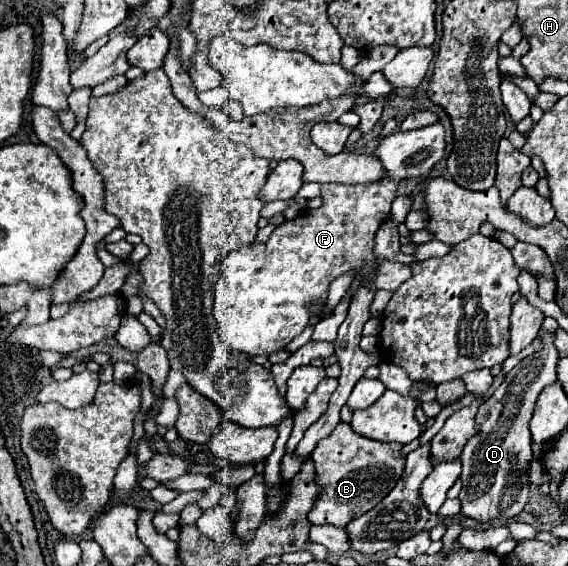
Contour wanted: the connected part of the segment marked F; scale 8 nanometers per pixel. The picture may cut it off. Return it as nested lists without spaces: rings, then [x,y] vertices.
[[[440,123],[428,125],[416,131],[396,131],[380,139],[378,147],[372,153],[380,159],[384,167],[384,177],[376,183],[364,185],[340,185],[328,183],[322,185],[322,207],[306,209],[296,219],[284,221],[278,225],[266,243],[252,243],[234,251],[226,257],[226,263],[220,269],[220,277],[214,285],[214,309],[212,315],[218,325],[218,335],[230,349],[242,351],[246,355],[270,355],[284,349],[294,337],[298,337],[308,325],[312,315],[324,315],[324,295],[328,293],[330,283],[342,273],[352,271],[360,273],[360,283],[372,291],[386,289],[396,291],[406,279],[412,277],[408,265],[388,259],[378,259],[374,253],[374,235],[378,227],[388,219],[390,205],[398,197],[398,183],[404,179],[426,177],[430,169],[444,157],[444,127]]]

